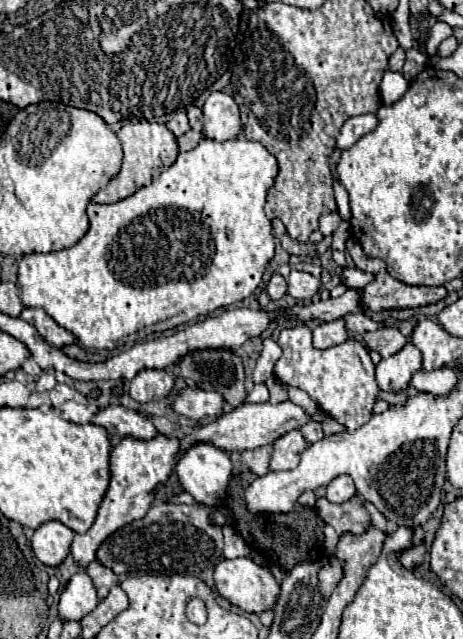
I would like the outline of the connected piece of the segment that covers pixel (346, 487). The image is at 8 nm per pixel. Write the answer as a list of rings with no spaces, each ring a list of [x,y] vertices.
[[[340,475],[328,485],[326,499],[332,501],[332,503],[344,503],[350,497],[354,497],[354,493],[356,493],[356,487],[354,487],[352,477],[350,475]]]

